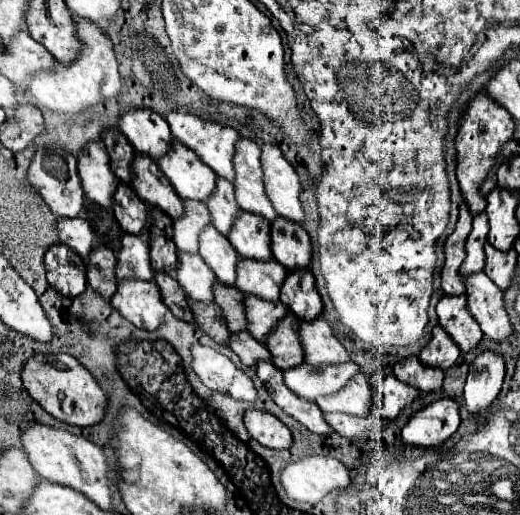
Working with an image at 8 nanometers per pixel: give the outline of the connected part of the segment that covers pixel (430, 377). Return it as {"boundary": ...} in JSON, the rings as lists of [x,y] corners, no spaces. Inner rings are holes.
{"boundary":[[[418,358],[400,360],[394,366],[394,376],[400,382],[418,388],[422,394],[438,392],[444,384],[444,372],[440,368],[430,368],[426,364],[420,364]]]}

